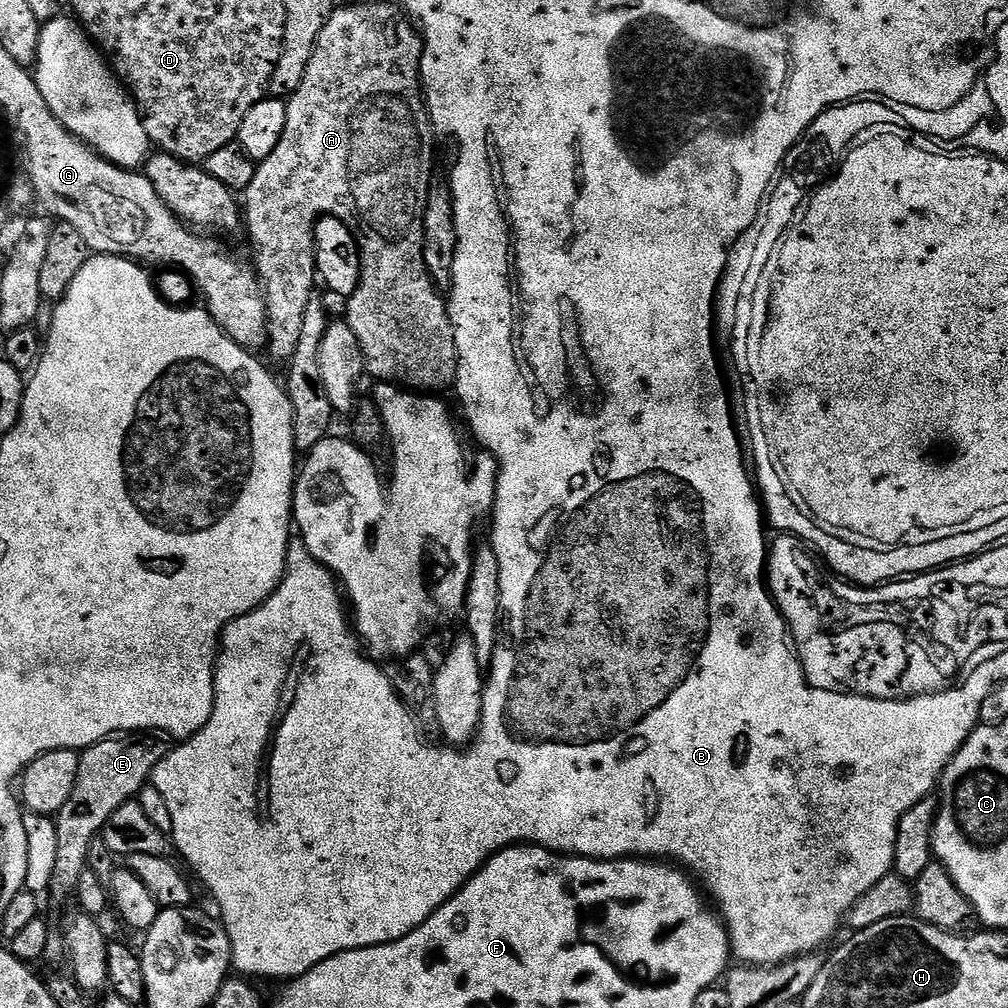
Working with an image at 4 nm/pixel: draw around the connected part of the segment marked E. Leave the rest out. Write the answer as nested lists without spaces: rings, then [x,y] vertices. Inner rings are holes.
[[[124,734],[119,738],[101,740],[100,743],[80,752],[78,782],[74,782],[74,791],[70,793],[66,806],[62,806],[62,810],[54,817],[58,830],[58,858],[54,861],[54,878],[50,878],[48,887],[50,896],[56,900],[69,901],[75,897],[78,878],[82,878],[82,874],[88,871],[90,846],[101,835],[107,819],[124,803],[135,801],[139,797],[140,792],[151,781],[154,766],[158,766],[158,762],[162,762],[162,758],[166,758],[166,754],[171,752],[173,747],[173,741],[163,734]]]

